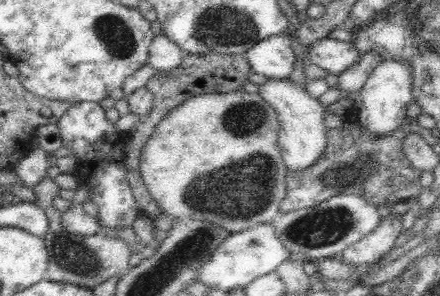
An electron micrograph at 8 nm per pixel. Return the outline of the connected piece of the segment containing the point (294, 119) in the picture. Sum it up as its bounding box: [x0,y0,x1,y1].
[257,78,326,172]

